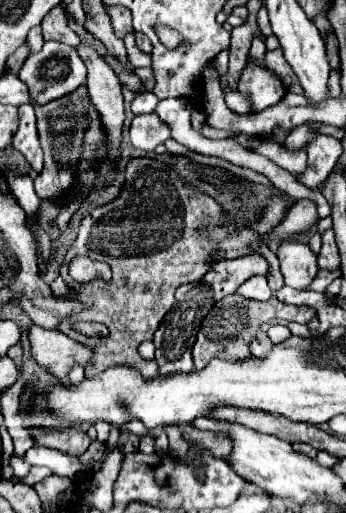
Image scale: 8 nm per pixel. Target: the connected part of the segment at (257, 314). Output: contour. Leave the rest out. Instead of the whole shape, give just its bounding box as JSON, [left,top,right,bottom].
[192,293,316,369]

